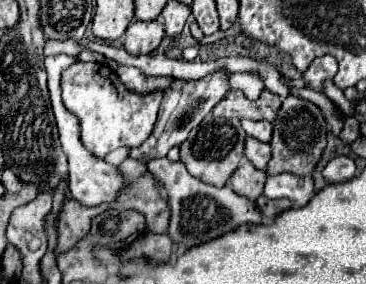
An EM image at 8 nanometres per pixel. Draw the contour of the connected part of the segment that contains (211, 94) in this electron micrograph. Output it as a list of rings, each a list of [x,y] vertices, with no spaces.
[[[226,72],[208,74],[208,76],[204,76],[198,82],[184,82],[184,80],[174,82],[164,92],[164,98],[162,98],[162,104],[160,104],[160,112],[158,112],[158,120],[154,124],[152,134],[138,148],[132,148],[130,156],[136,158],[136,160],[166,156],[172,146],[180,146],[186,140],[190,130],[194,126],[198,126],[206,114],[210,114],[210,110],[226,96],[228,90],[230,90],[230,86],[226,82]]]

